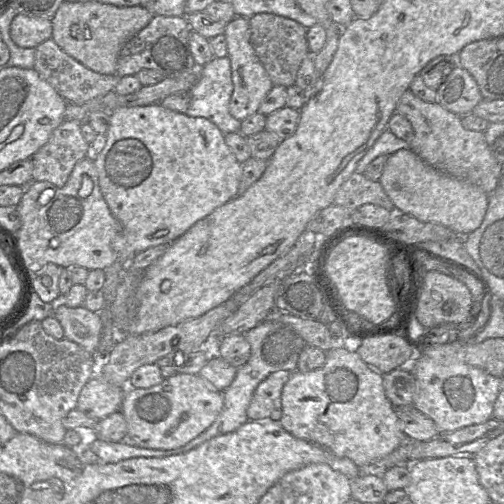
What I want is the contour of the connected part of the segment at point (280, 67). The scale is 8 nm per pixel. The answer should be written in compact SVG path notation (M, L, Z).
M270 13L249 18L249 29L251 45L274 86L293 86L302 61L311 55L307 29L295 20Z

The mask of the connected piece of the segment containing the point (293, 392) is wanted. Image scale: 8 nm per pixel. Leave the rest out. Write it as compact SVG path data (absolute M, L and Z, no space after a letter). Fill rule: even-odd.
M350 344L326 352L325 364L309 372L294 371L282 389L280 424L296 438L349 458L359 468L396 449L406 438L387 398L383 375L372 371Z

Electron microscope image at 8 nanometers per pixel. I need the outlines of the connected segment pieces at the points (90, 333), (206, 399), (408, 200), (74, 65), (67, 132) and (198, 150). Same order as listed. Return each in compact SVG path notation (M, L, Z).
M59 302L52 314L63 328L64 338L75 342L90 354L98 350L103 327L102 314L84 306L71 308Z
M177 373L150 388L127 388L120 412L128 427L127 441L147 449L172 450L184 446L210 427L224 405L223 391L218 391L199 374Z
M409 148L388 156L379 182L399 213L443 225L463 237L481 225L488 207L488 194L479 187L435 169Z
M52 38L44 41L35 48L35 63L33 69L68 103L74 103L76 105L82 105L98 96L113 91L121 78L117 74L105 75L87 68L65 53Z
M65 120L52 133L49 141L30 158L33 181L48 181L63 187L75 164L86 157L89 144L81 132L81 123Z
M160 103L121 107L110 113L106 144L94 160L98 183L112 215L121 223L125 238L121 258L104 269L102 292L106 304L115 297L122 270L137 253L150 247L171 244L216 208L238 195L242 164L225 142L225 134L210 120L175 112Z

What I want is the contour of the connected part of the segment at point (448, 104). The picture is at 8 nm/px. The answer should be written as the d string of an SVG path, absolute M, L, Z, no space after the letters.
M461 66L447 75L436 95L439 105L458 116L470 114L483 99L475 79Z

